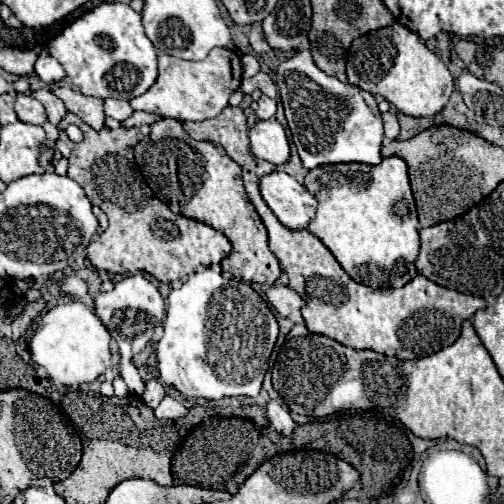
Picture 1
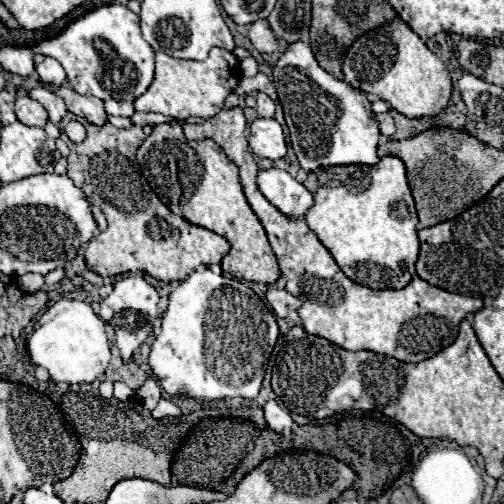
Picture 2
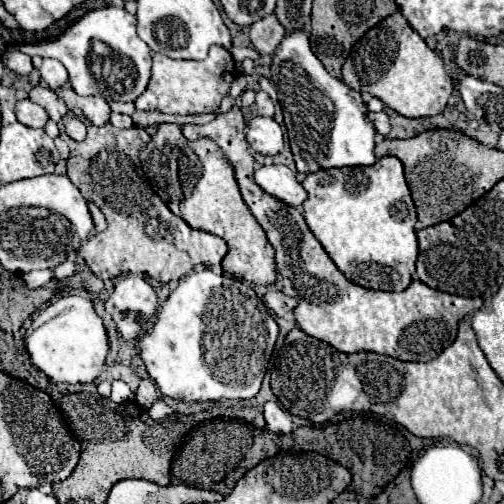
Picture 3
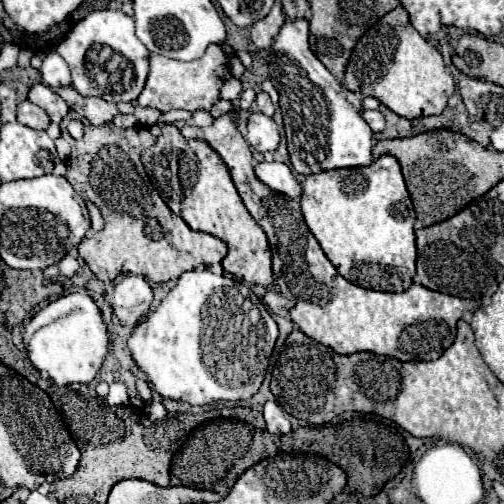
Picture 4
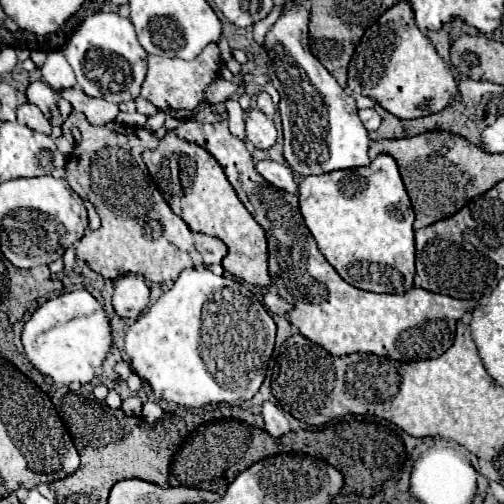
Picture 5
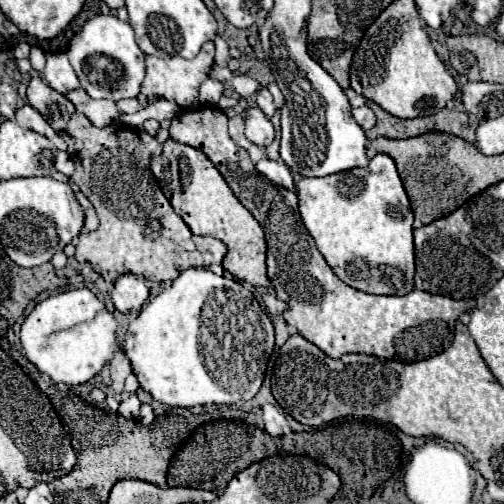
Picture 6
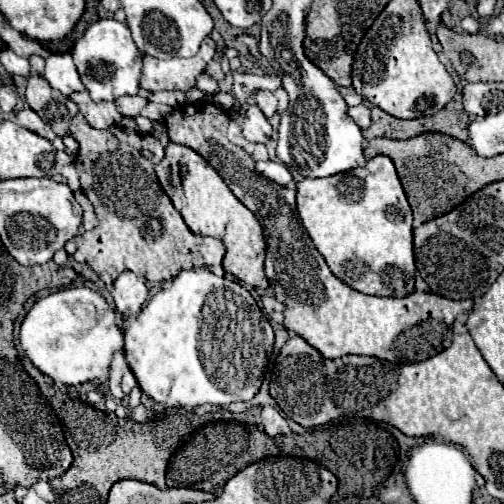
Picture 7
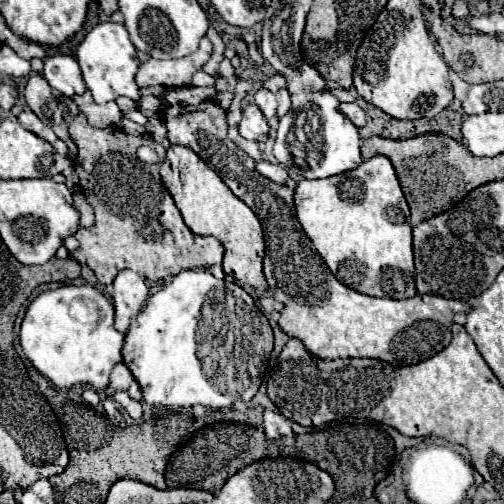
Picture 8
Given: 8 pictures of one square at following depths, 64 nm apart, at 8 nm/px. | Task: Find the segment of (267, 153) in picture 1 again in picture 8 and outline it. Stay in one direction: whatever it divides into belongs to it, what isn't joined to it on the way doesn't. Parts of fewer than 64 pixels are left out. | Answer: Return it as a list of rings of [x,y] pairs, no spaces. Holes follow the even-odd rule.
[[[248,104],[242,112],[242,122],[238,124],[238,130],[246,140],[266,142],[270,126],[268,126],[264,114],[260,112],[260,108],[256,108],[256,104]]]

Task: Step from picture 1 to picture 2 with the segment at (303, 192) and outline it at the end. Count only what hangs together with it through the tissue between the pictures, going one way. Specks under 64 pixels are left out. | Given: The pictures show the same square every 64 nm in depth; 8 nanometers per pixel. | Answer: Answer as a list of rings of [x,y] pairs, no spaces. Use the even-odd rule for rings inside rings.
[[[270,168],[258,172],[258,188],[264,198],[290,220],[306,218],[306,212],[312,208],[312,194],[296,182],[288,172]]]

